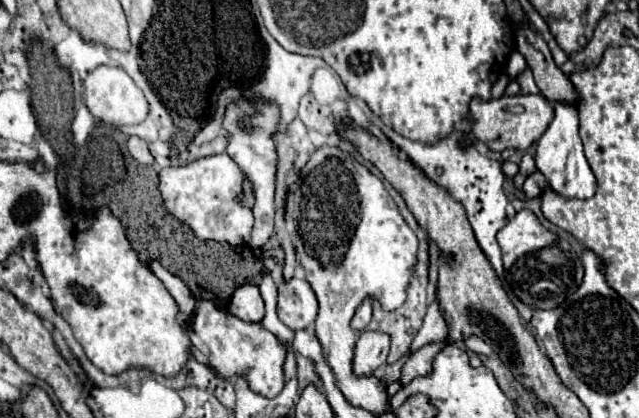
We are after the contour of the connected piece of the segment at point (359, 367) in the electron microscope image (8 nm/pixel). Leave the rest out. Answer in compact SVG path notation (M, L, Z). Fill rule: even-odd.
M363 331L355 343L353 371L359 377L371 377L381 367L389 353L389 337L385 333Z

